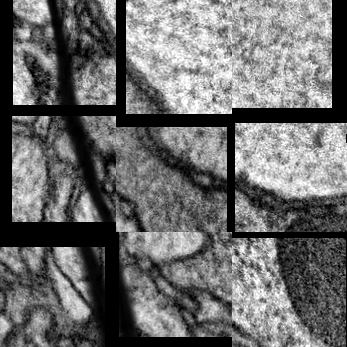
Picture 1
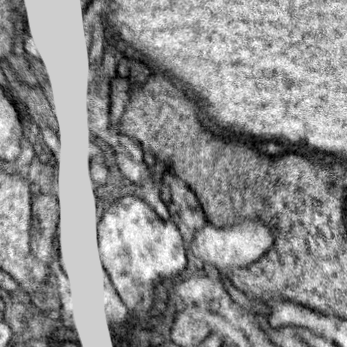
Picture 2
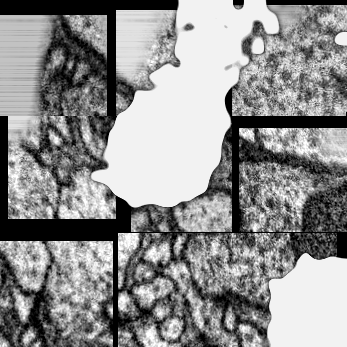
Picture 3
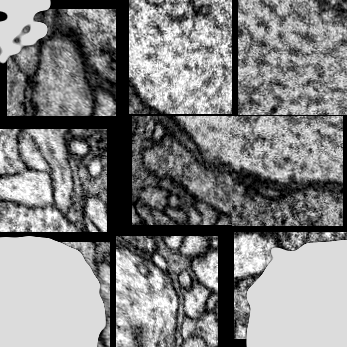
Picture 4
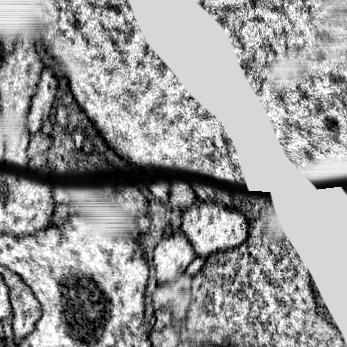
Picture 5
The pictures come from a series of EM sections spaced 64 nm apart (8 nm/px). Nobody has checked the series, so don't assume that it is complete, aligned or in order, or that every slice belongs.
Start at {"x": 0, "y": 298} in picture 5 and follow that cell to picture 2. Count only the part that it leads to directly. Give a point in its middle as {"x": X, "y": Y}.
{"x": 0, "y": 336}

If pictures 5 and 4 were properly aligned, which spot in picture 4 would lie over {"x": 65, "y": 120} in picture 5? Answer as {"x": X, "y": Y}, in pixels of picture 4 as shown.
{"x": 136, "y": 126}

